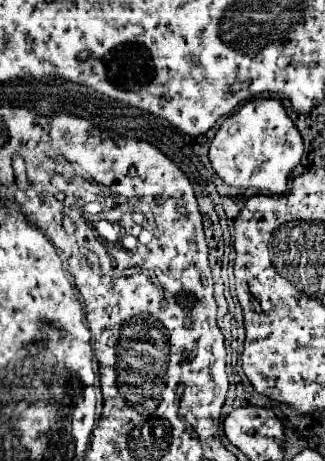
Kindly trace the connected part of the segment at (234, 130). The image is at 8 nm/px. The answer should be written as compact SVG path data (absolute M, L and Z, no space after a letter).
M256 98L230 114L210 144L210 162L216 174L236 188L284 192L288 174L302 158L302 136L290 122L278 98Z

